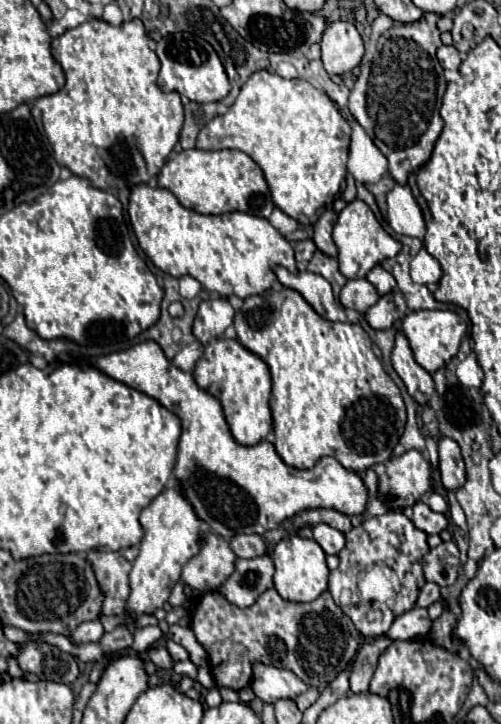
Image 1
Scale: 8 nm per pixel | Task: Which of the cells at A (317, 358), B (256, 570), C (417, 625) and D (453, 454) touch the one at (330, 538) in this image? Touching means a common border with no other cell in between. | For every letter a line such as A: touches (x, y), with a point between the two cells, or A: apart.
A: apart
B: apart
C: apart
D: apart

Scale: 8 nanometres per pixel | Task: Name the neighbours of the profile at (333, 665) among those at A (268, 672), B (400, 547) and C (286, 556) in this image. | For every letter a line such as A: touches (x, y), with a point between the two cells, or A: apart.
A: touches (277, 667)
B: touches (344, 613)
C: touches (295, 601)

